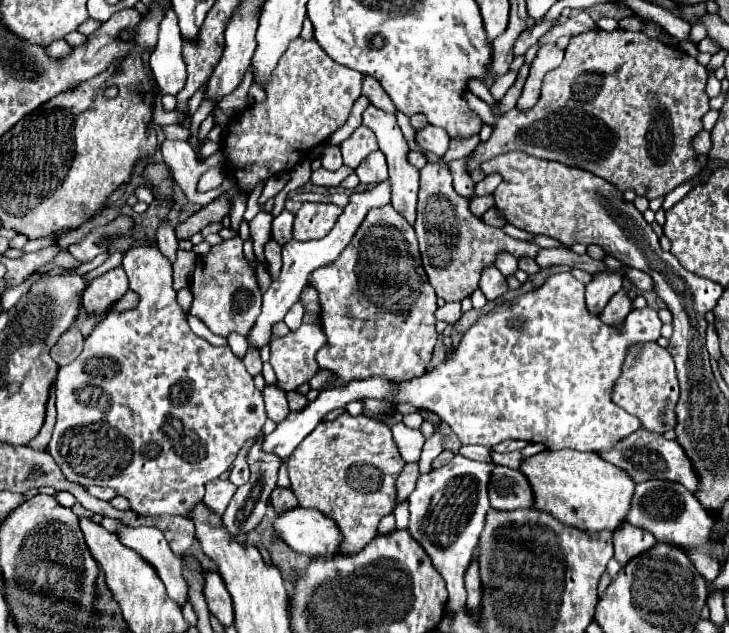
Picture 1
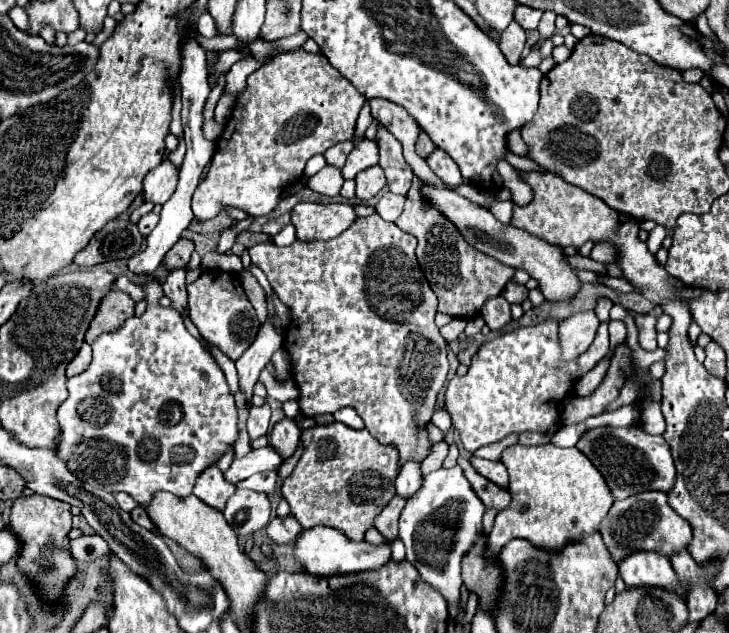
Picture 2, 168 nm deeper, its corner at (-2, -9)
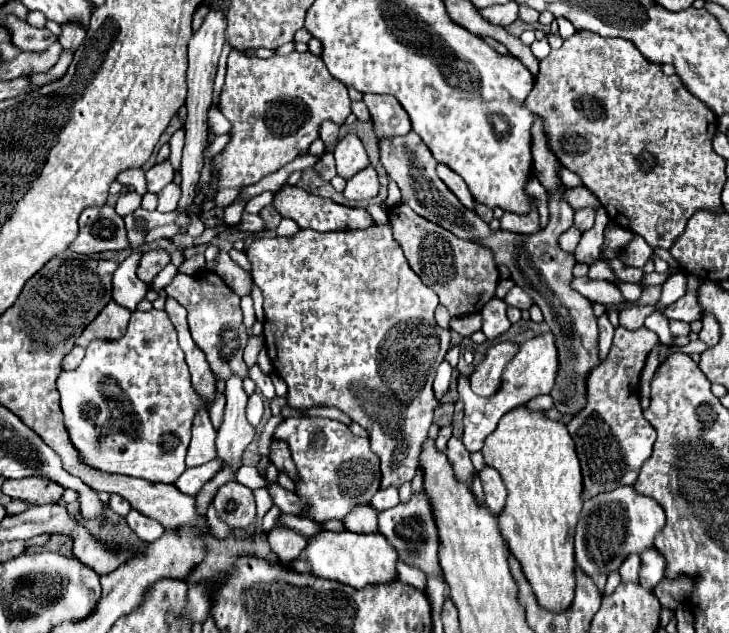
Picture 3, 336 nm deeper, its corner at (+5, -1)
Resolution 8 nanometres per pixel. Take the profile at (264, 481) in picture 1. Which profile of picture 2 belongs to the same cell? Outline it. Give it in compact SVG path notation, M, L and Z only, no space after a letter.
M236 489L222 513L236 535L252 535L268 525L270 501L256 491Z

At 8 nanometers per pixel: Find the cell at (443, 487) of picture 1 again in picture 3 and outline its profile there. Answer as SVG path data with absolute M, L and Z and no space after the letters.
M421 489L419 493L413 493L407 503L399 503L397 507L391 507L389 511L381 511L381 515L379 515L379 531L381 531L381 535L385 535L389 539L389 543L393 543L399 557L409 567L415 567L415 569L423 571L429 577L443 579L441 565L439 565L441 541L439 541L437 523L433 519L431 499L425 493L425 489Z

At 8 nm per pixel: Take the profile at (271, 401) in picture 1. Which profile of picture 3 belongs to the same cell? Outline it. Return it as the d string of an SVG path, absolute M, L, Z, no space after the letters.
M271 439L271 445L269 445L269 459L273 461L273 465L279 469L279 471L285 471L291 479L295 479L295 465L291 461L291 455L289 455L289 447L285 441L281 439Z

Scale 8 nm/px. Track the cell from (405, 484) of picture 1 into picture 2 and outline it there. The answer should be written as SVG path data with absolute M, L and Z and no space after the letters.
M396 495L374 519L374 527L384 535L384 539L388 543L392 543L398 535L398 519L400 519L400 511L404 509L404 503L406 503L406 499L400 499Z

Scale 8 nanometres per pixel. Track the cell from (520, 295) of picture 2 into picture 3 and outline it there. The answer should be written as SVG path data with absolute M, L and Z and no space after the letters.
M513 287L509 293L507 293L507 297L505 297L505 303L507 305L511 305L511 307L519 307L519 309L529 309L531 307L531 303L533 303L533 299L529 299L529 295L521 289L521 287Z

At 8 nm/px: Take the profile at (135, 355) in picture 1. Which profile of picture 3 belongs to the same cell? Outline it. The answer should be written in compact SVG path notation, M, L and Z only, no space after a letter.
M133 311L127 333L121 339L93 339L81 365L73 371L61 371L57 389L61 393L65 427L81 463L105 473L141 477L157 483L175 483L185 471L191 425L197 411L207 409L207 401L197 395L191 383L189 367L185 367L185 353L177 343L177 331L173 323L169 323L165 311Z

